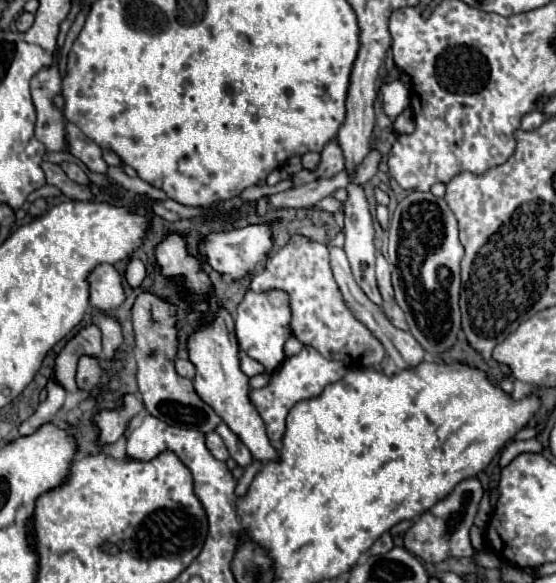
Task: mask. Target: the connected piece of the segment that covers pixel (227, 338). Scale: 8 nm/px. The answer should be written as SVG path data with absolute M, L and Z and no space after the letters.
M218 309L216 321L212 325L202 325L188 339L188 355L190 361L196 365L194 387L198 395L216 411L216 415L220 415L220 419L232 429L232 433L238 435L238 439L250 449L256 461L278 461L280 457L268 441L266 425L250 401L250 379L240 369L240 347L234 333L234 321L226 309Z

